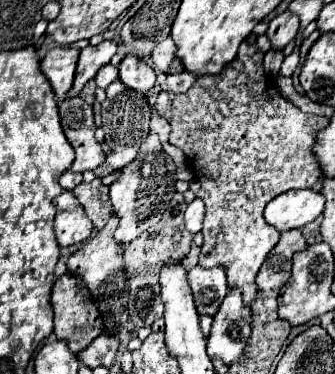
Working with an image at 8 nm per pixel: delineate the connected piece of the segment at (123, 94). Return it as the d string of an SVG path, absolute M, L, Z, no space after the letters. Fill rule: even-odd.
M114 81L106 87L106 101L102 103L102 129L104 129L106 137L112 137L110 139L112 153L106 155L106 161L94 169L96 177L104 177L104 175L112 173L114 169L126 167L130 161L134 161L144 137L148 137L148 133L150 133L150 127L148 127L150 115L152 115L152 109L146 103L146 97L142 93L126 89L120 81Z

